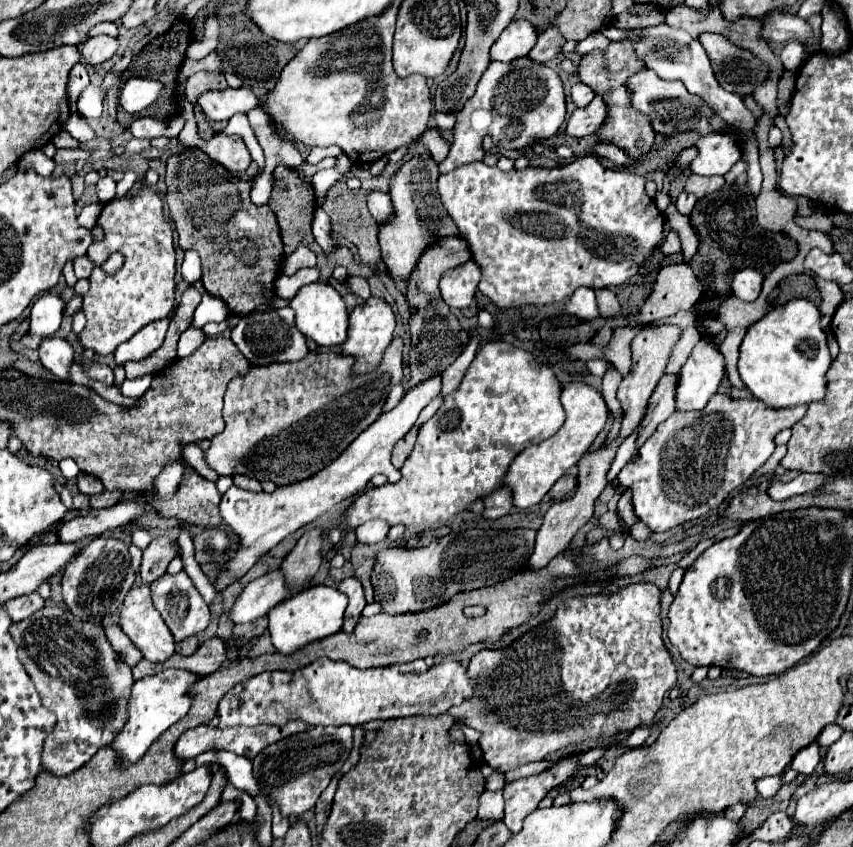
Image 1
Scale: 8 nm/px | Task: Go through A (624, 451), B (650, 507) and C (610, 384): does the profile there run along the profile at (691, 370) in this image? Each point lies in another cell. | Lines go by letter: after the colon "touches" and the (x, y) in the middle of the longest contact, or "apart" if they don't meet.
A: apart
B: touches (697, 410)
C: apart

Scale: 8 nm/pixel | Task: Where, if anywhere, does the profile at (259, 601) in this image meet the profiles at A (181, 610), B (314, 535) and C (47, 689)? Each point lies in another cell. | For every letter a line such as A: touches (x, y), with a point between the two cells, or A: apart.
A: apart
B: touches (285, 580)
C: apart

